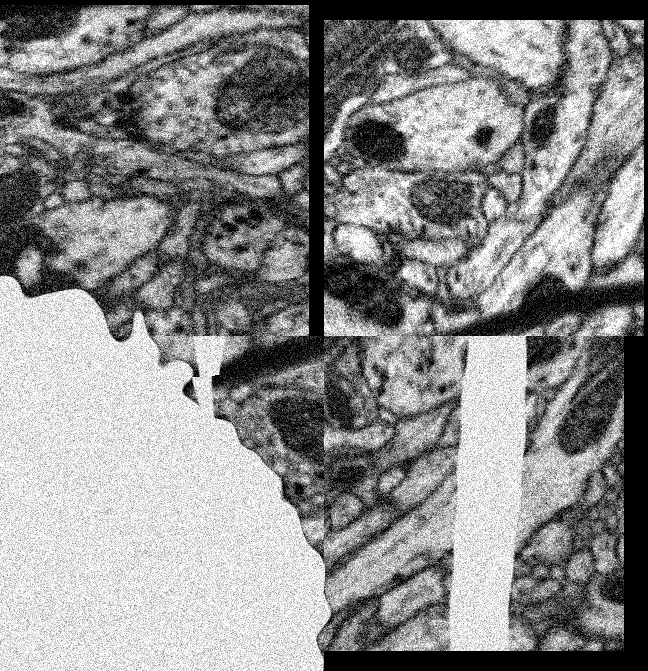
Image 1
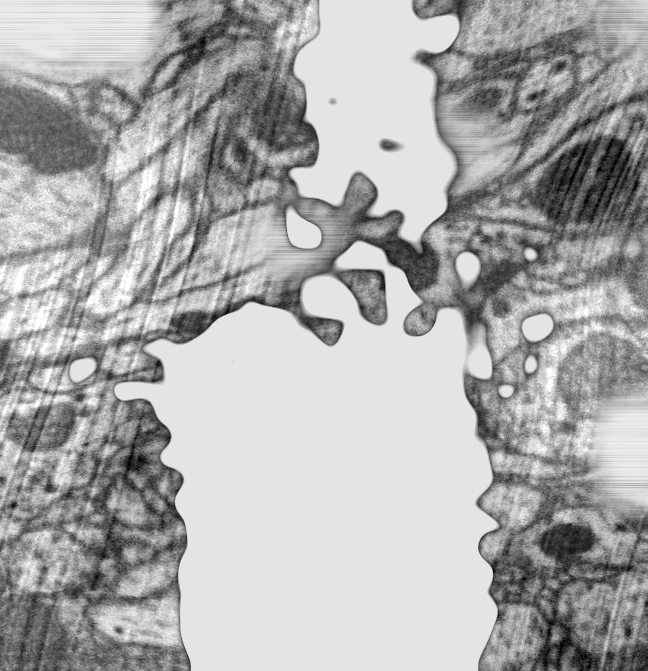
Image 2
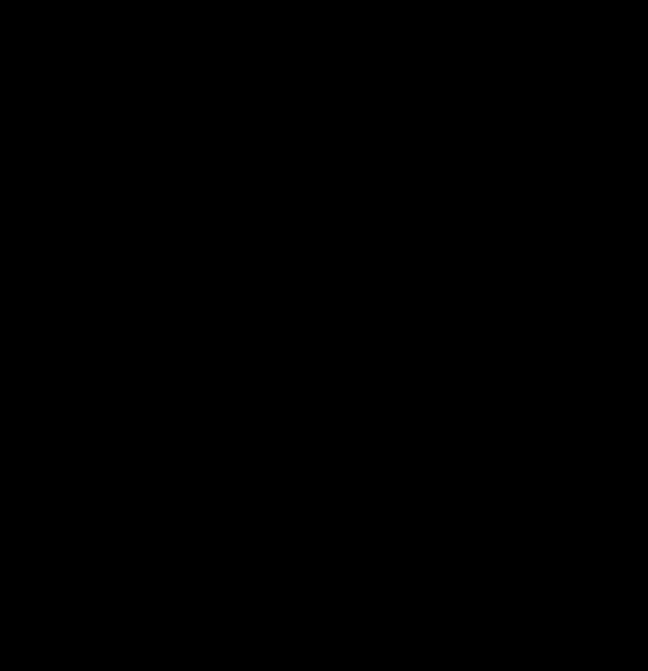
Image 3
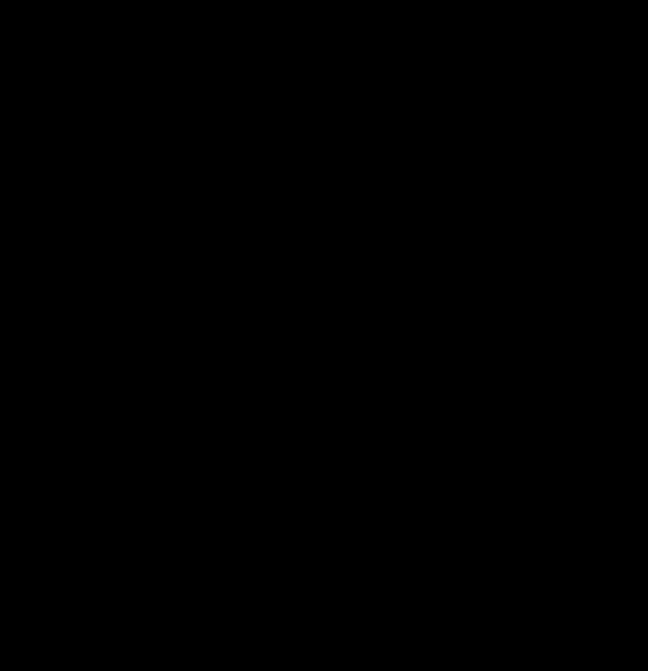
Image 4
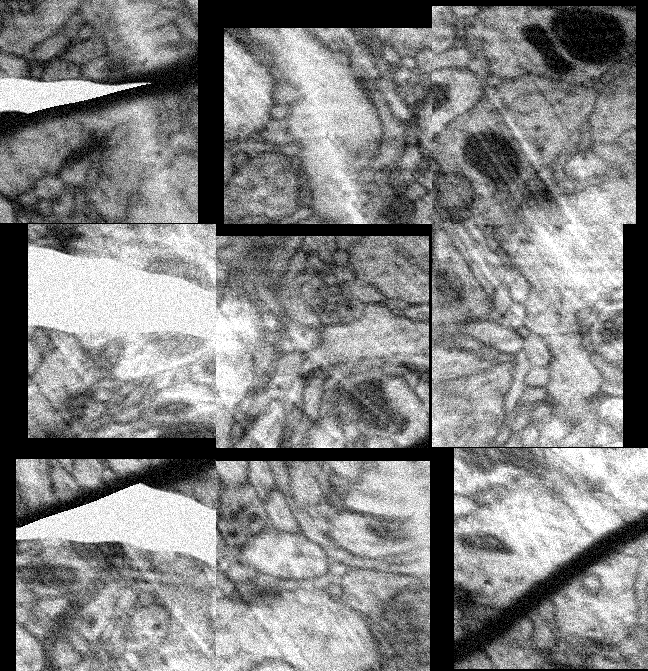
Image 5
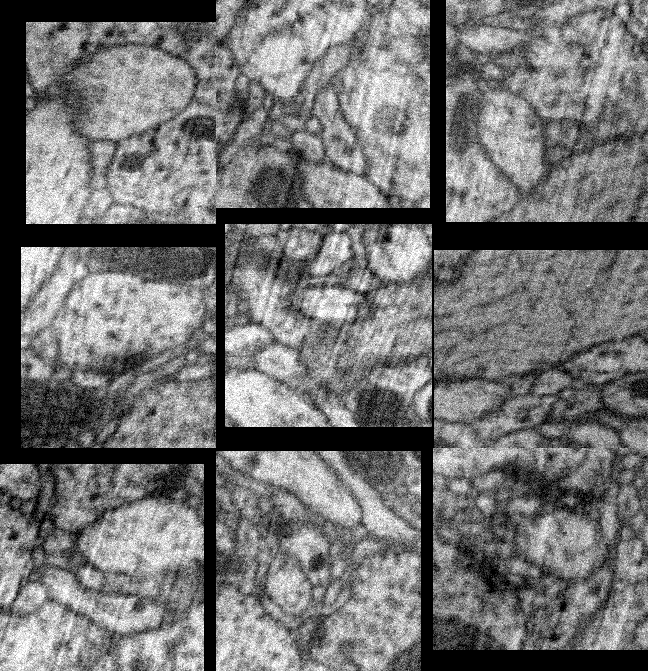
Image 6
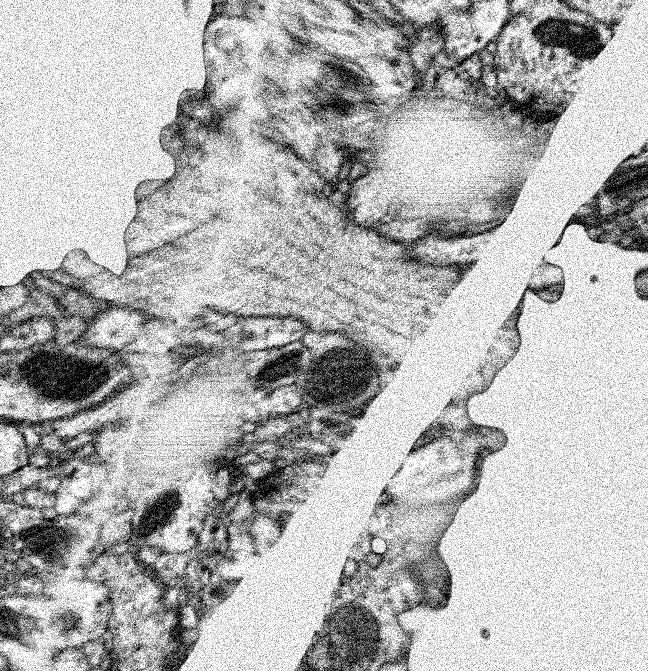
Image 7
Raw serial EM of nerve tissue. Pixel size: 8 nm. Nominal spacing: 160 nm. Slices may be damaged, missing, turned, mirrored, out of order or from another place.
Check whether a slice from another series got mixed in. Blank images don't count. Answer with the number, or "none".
5

